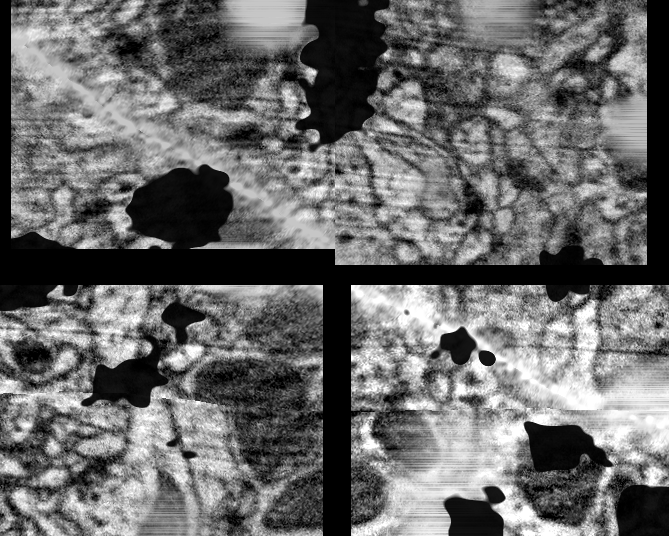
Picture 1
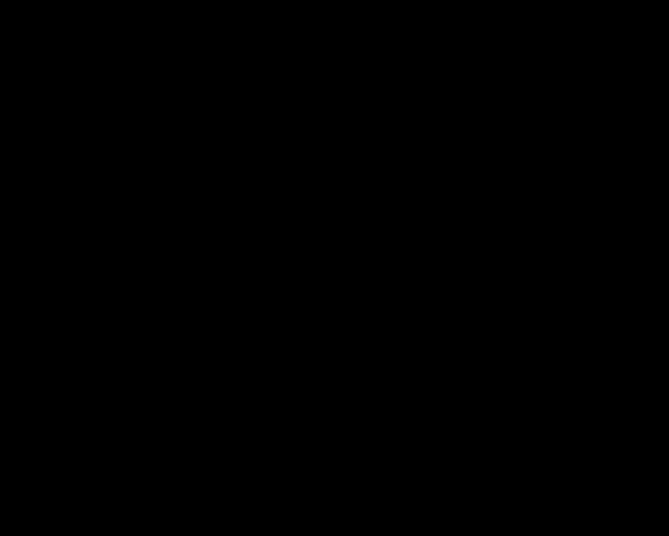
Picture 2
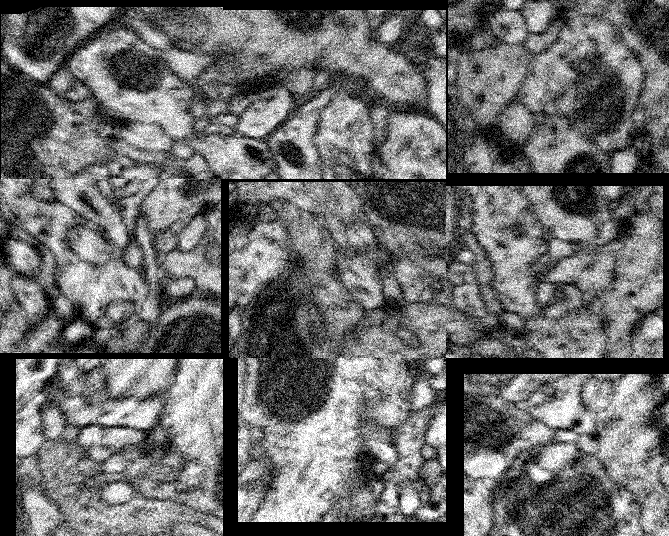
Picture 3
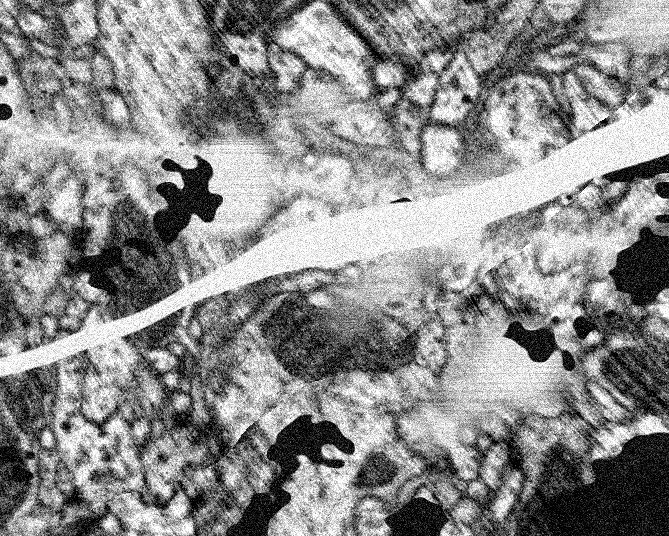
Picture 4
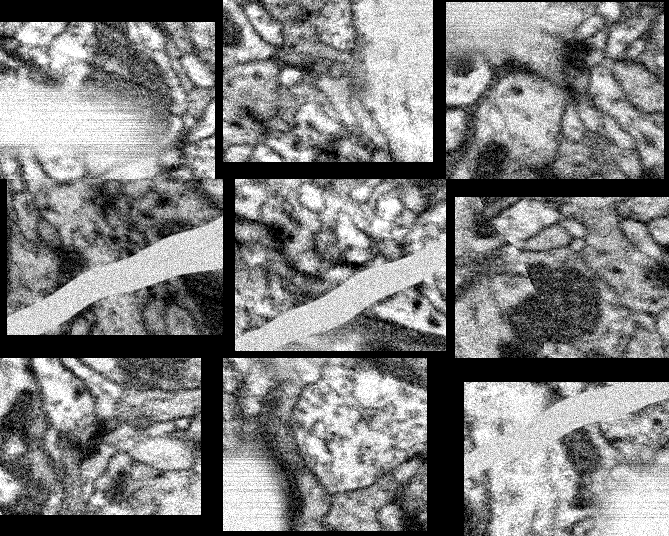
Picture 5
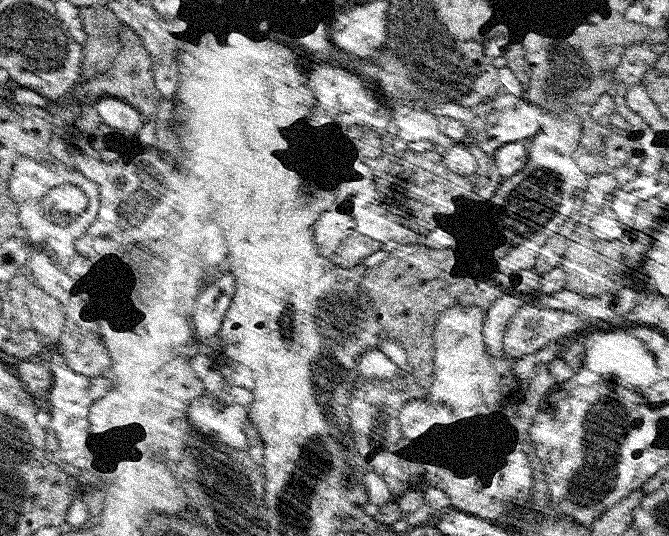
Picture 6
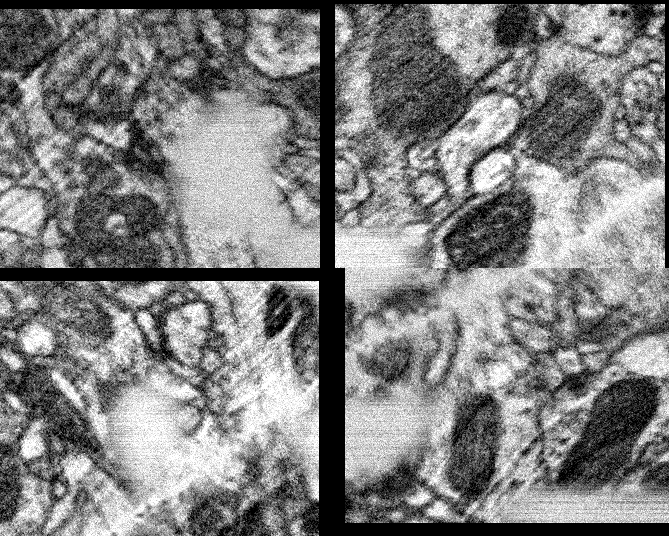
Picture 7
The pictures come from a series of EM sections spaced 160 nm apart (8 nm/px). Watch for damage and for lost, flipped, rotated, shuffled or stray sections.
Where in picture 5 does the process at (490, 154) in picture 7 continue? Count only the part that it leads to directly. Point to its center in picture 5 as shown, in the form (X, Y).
(451, 130)

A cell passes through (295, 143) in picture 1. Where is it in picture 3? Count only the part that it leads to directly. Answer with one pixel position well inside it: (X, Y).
(558, 403)

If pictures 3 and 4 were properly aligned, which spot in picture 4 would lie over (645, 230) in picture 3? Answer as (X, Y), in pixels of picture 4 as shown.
(209, 417)

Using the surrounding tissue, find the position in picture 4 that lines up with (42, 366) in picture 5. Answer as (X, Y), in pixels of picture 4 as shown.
(239, 48)

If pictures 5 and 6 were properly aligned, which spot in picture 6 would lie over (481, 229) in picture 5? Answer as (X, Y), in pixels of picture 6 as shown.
(278, 211)

